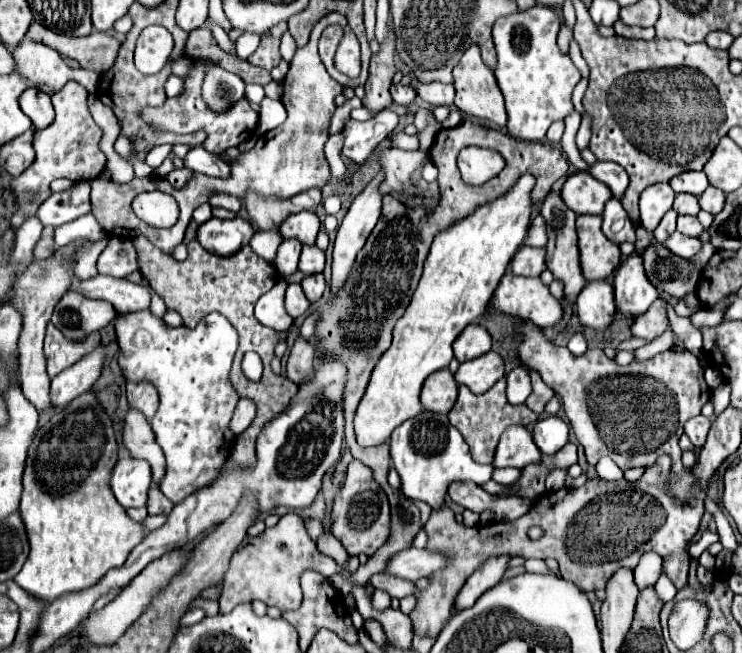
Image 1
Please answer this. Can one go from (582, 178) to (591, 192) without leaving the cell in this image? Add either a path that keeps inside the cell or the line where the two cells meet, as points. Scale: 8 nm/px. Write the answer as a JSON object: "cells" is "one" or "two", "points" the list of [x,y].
{"cells":"one","points":[[589,181]]}

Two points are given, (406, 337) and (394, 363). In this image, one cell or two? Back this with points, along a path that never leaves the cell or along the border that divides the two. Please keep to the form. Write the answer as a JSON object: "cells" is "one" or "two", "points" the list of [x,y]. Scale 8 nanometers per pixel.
{"cells":"one","points":[[401,352]]}

